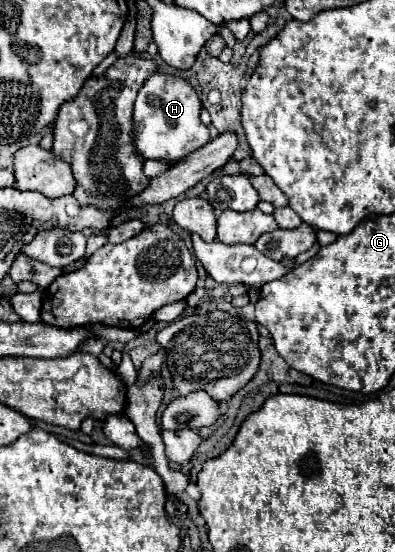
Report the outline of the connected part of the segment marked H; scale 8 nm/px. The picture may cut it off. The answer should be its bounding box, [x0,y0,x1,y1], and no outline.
[134,74,210,162]

